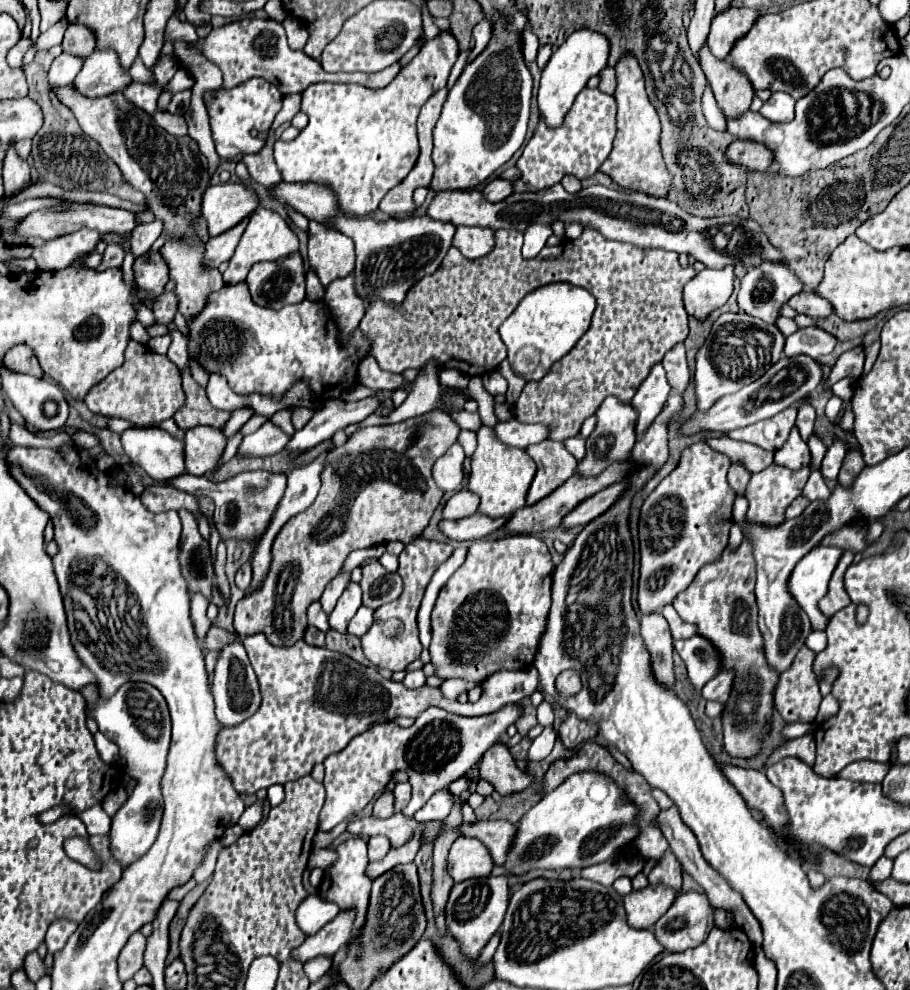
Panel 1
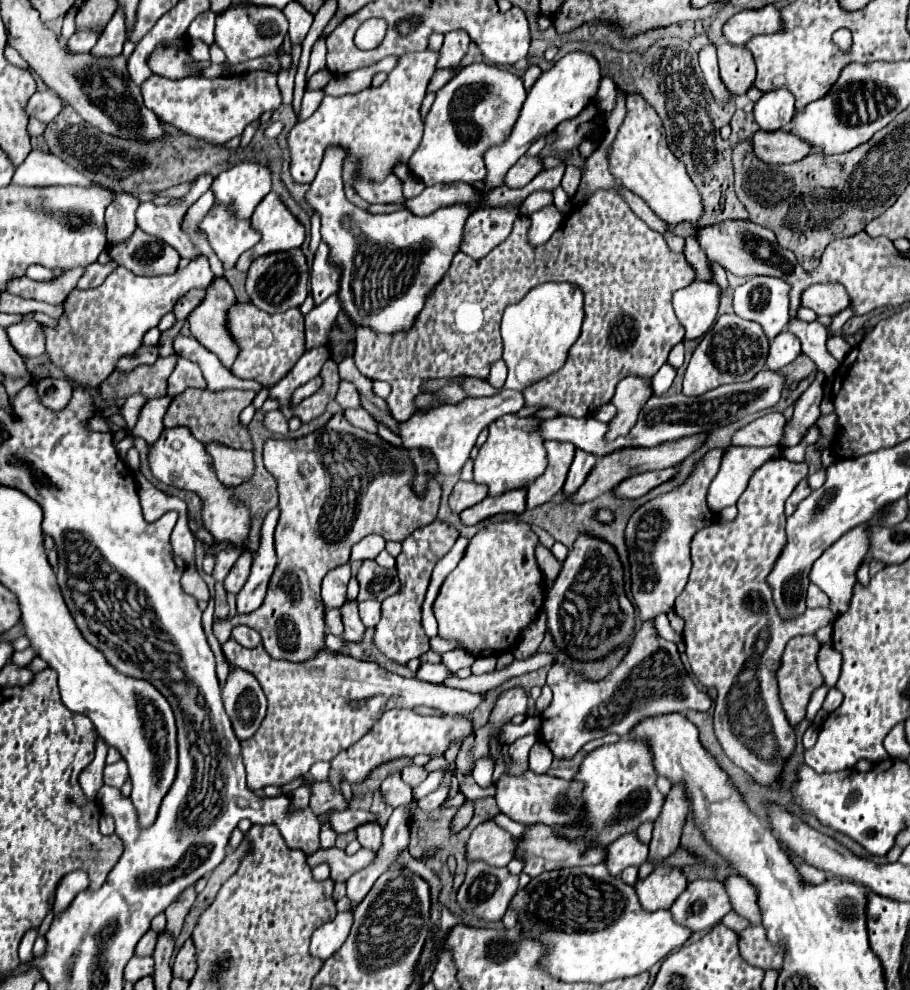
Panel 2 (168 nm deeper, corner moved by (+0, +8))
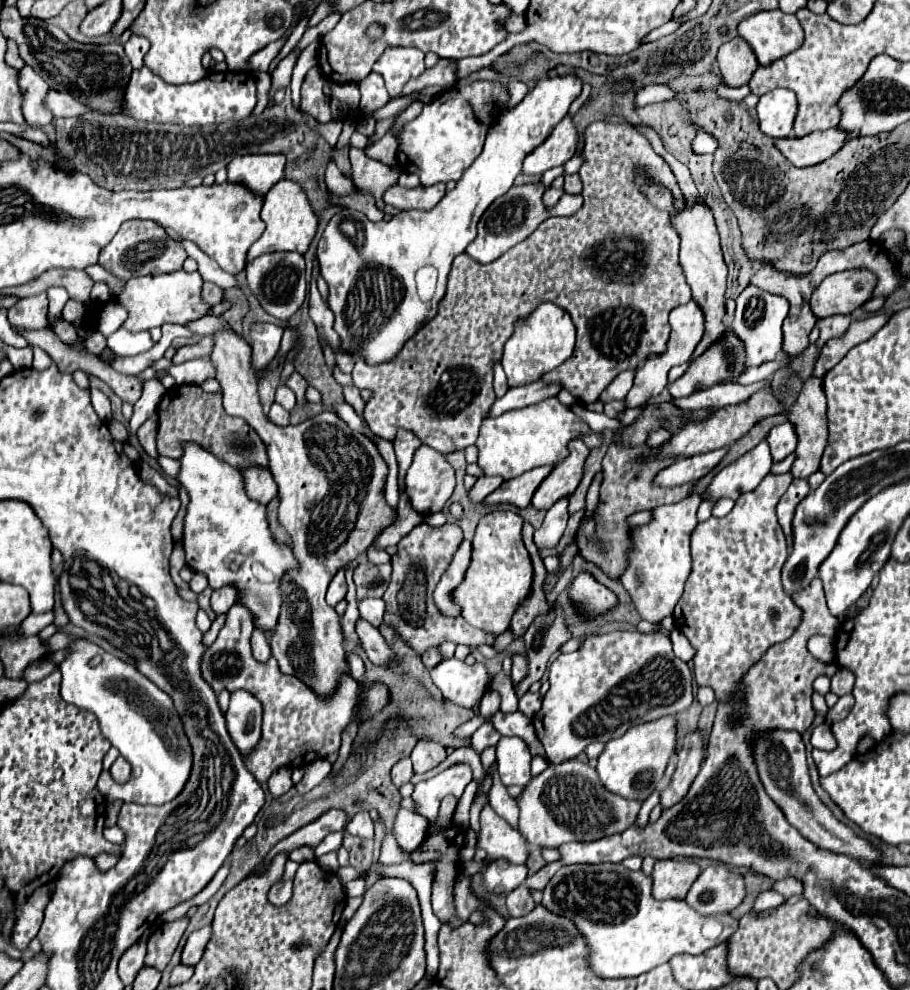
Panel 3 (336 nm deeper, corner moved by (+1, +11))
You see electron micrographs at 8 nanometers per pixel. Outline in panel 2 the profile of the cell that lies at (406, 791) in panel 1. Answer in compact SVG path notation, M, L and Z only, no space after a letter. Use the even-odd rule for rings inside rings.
M406 766L406 768L402 770L402 780L404 780L406 784L410 784L412 788L416 788L426 776L428 776L428 772L426 772L424 768L418 768L418 766Z

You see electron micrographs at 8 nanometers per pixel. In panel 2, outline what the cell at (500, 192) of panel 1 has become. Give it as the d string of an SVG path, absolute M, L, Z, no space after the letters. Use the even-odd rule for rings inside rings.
M520 158L504 176L504 184L508 188L522 188L526 186L536 174L540 172L538 158Z

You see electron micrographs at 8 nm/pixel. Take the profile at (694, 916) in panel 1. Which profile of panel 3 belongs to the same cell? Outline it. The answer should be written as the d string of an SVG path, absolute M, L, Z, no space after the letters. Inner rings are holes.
M713 865L701 871L685 901L701 915L729 913L745 899L745 879L727 865Z

